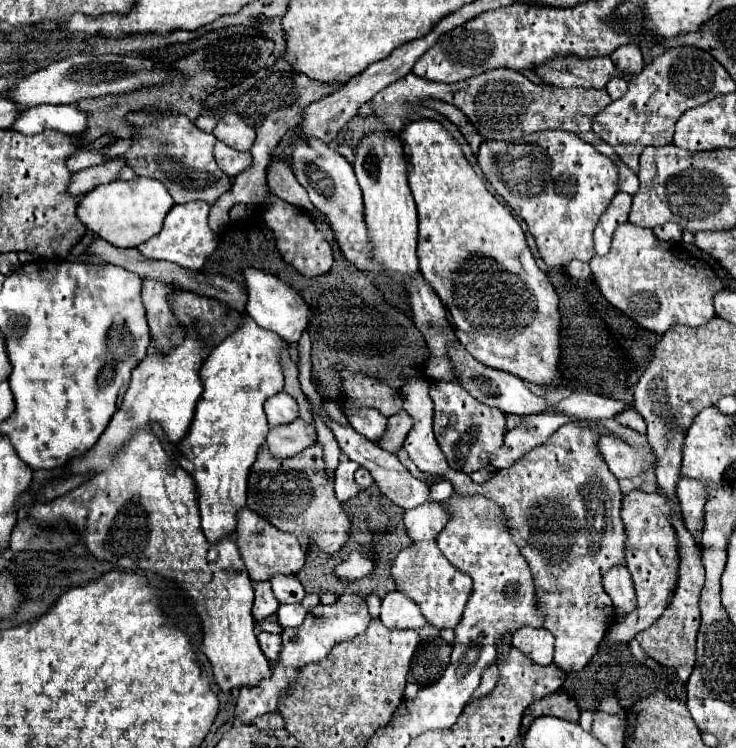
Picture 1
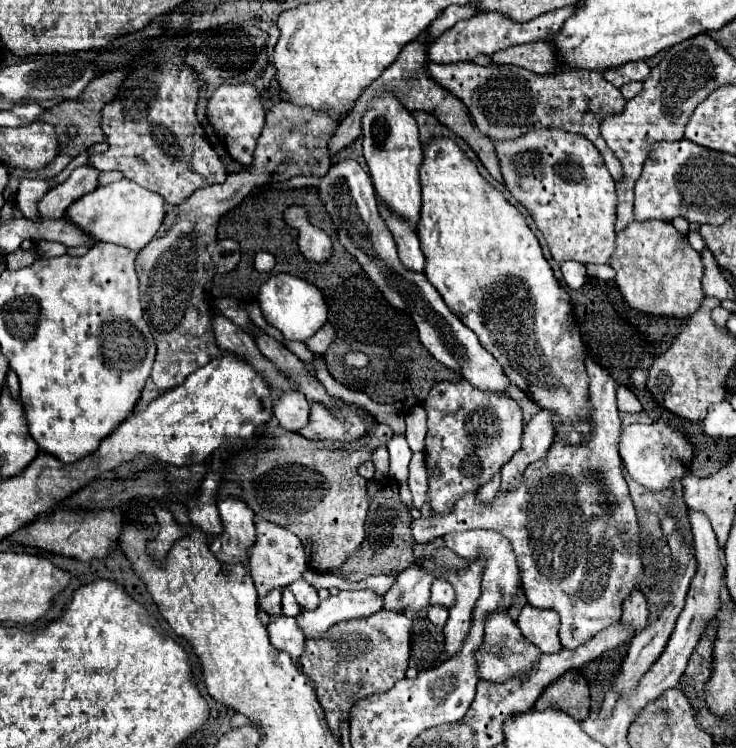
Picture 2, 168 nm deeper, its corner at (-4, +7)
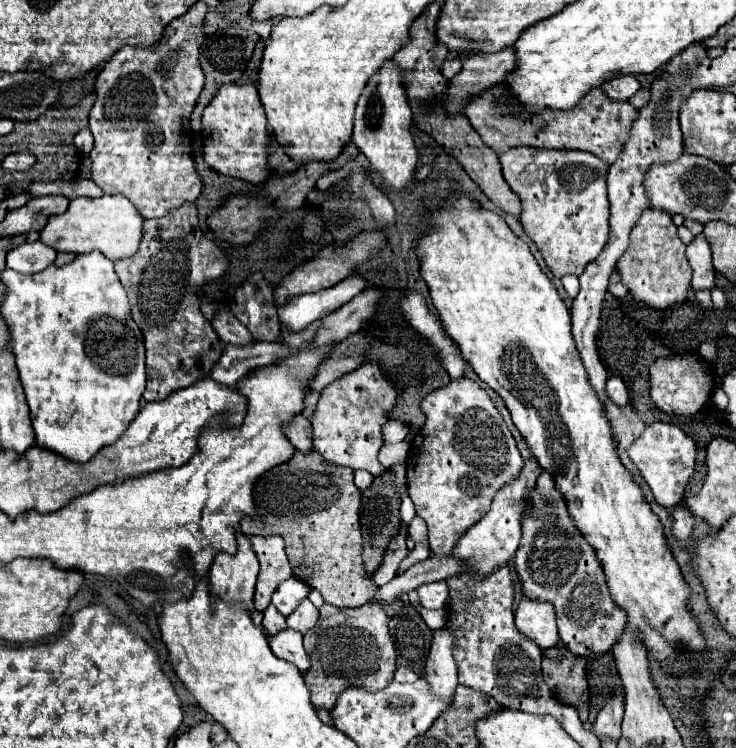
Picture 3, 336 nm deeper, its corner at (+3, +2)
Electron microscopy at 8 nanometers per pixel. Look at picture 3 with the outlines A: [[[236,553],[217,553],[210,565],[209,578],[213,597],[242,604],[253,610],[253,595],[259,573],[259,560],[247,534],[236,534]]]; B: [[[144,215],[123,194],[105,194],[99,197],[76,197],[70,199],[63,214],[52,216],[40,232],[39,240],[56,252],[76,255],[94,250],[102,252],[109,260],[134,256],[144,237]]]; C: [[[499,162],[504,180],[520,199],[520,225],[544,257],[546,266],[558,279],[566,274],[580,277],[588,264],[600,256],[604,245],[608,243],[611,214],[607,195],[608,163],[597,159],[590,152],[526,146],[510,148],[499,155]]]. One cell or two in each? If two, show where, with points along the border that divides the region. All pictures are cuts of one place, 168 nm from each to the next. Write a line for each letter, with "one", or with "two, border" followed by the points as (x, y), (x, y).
A: one
B: one
C: one

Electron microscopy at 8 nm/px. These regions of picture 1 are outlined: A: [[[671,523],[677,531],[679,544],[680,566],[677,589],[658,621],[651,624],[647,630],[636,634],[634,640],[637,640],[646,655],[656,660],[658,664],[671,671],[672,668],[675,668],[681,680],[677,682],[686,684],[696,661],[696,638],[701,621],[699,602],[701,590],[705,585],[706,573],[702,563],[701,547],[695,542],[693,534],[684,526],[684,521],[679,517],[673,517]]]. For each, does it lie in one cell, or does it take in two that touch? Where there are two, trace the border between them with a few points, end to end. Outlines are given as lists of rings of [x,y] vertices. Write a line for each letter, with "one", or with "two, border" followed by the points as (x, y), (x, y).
A: one

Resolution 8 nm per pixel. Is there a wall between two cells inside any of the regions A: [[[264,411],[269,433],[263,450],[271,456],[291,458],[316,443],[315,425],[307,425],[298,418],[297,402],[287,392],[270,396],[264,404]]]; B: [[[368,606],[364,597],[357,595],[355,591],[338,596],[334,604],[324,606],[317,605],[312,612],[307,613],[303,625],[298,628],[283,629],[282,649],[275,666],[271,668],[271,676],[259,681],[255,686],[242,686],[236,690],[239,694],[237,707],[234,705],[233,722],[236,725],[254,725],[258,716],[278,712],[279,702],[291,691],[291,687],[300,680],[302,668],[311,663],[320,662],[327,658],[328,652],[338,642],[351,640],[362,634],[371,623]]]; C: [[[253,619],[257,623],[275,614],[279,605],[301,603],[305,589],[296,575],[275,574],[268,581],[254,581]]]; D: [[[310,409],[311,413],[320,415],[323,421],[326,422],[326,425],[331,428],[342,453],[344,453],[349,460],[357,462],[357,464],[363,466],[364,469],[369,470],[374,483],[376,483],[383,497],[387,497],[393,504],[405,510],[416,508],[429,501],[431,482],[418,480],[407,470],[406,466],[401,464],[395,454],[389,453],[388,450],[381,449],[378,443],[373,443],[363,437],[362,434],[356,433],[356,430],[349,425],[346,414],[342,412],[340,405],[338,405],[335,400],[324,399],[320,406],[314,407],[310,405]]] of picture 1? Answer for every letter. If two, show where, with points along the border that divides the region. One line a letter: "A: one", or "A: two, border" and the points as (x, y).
A: two, border (297, 418), (286, 424), (270, 425), (268, 427)
B: one
C: two, border (268, 581), (276, 600), (280, 604)
D: two, border (321, 405), (323, 406), (324, 413), (333, 421), (348, 425)

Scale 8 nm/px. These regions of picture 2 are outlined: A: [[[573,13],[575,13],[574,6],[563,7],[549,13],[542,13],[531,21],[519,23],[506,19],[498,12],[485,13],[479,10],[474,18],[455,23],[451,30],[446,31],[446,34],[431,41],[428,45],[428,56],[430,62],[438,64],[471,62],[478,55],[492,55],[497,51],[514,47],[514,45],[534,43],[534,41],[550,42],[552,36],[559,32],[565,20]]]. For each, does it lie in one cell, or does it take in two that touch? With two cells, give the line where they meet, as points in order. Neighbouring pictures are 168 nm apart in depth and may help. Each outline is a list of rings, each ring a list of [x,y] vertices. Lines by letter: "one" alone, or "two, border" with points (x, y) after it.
A: one

